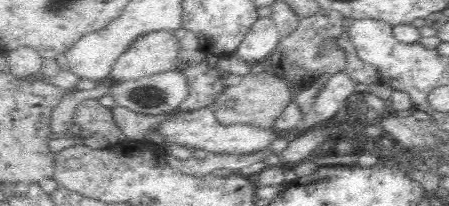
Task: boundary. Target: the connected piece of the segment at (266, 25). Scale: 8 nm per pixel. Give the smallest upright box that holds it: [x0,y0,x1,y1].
[234,17,280,66]

